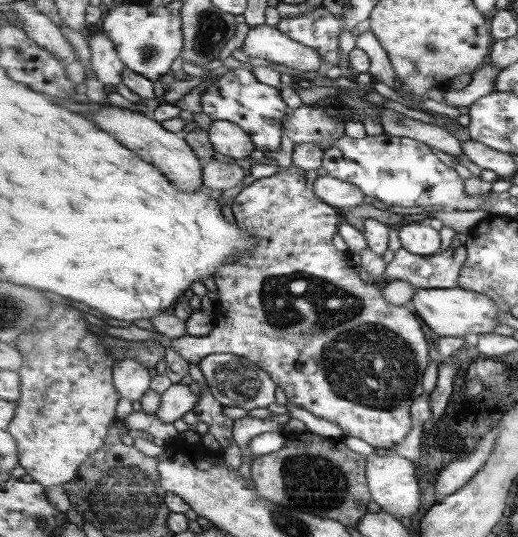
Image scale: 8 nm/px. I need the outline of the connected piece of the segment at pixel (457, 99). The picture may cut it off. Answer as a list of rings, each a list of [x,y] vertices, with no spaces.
[[[495,65],[482,68],[477,74],[473,75],[472,82],[466,88],[446,91],[445,101],[447,105],[454,107],[471,106],[477,100],[497,92],[497,82],[501,73],[502,70]]]

